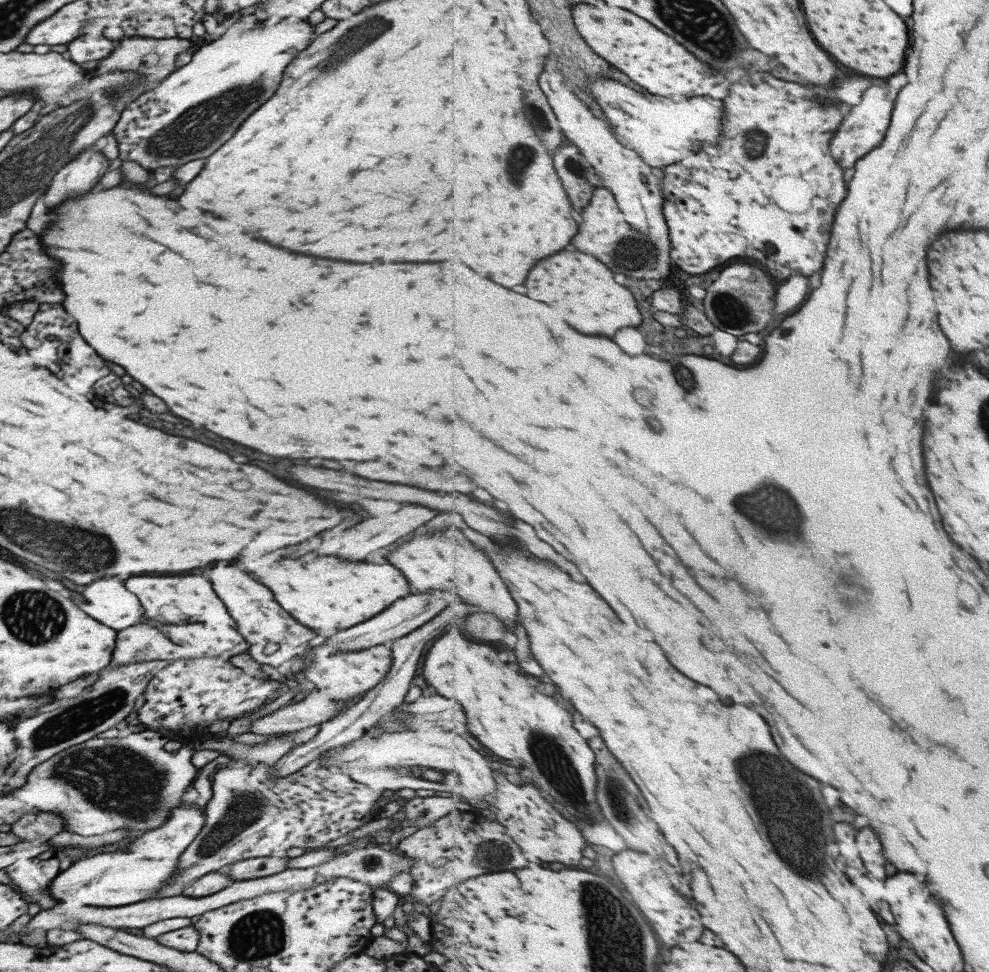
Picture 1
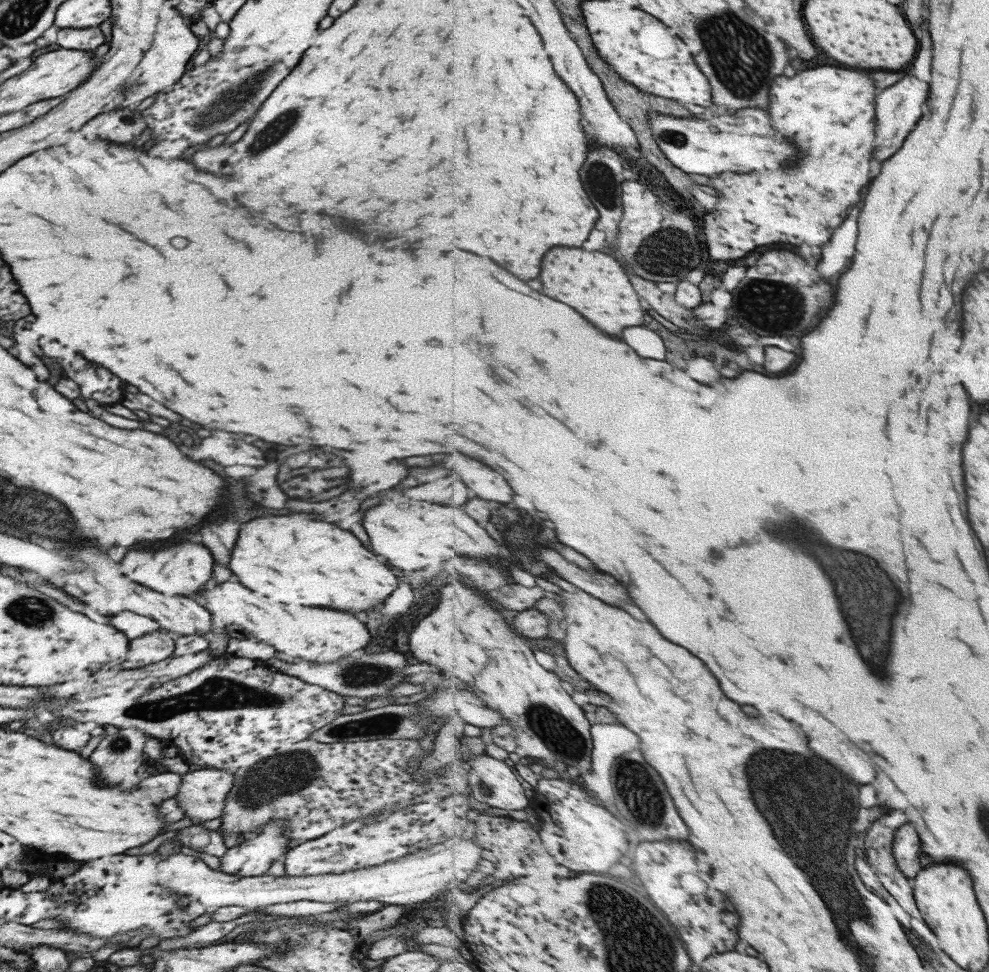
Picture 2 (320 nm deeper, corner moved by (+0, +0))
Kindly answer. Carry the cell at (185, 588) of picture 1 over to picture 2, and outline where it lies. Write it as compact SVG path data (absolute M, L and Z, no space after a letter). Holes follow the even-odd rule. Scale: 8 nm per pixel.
M173 540L159 546L137 546L121 562L123 576L127 576L137 584L149 586L155 592L163 592L169 596L195 594L199 586L203 586L209 580L211 566L213 566L211 552L205 546L189 540Z

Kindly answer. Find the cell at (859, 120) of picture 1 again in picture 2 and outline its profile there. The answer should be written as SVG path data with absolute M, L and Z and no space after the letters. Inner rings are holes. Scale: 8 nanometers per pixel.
M905 76L903 82L882 90L875 98L877 102L875 110L877 110L877 120L879 120L879 126L875 128L875 134L877 134L875 150L880 150L881 146L881 152L887 152L883 156L893 156L895 152L899 152L907 137L921 120L921 116L925 114L923 106L927 104L927 98L929 98L929 82L923 82L914 76Z

